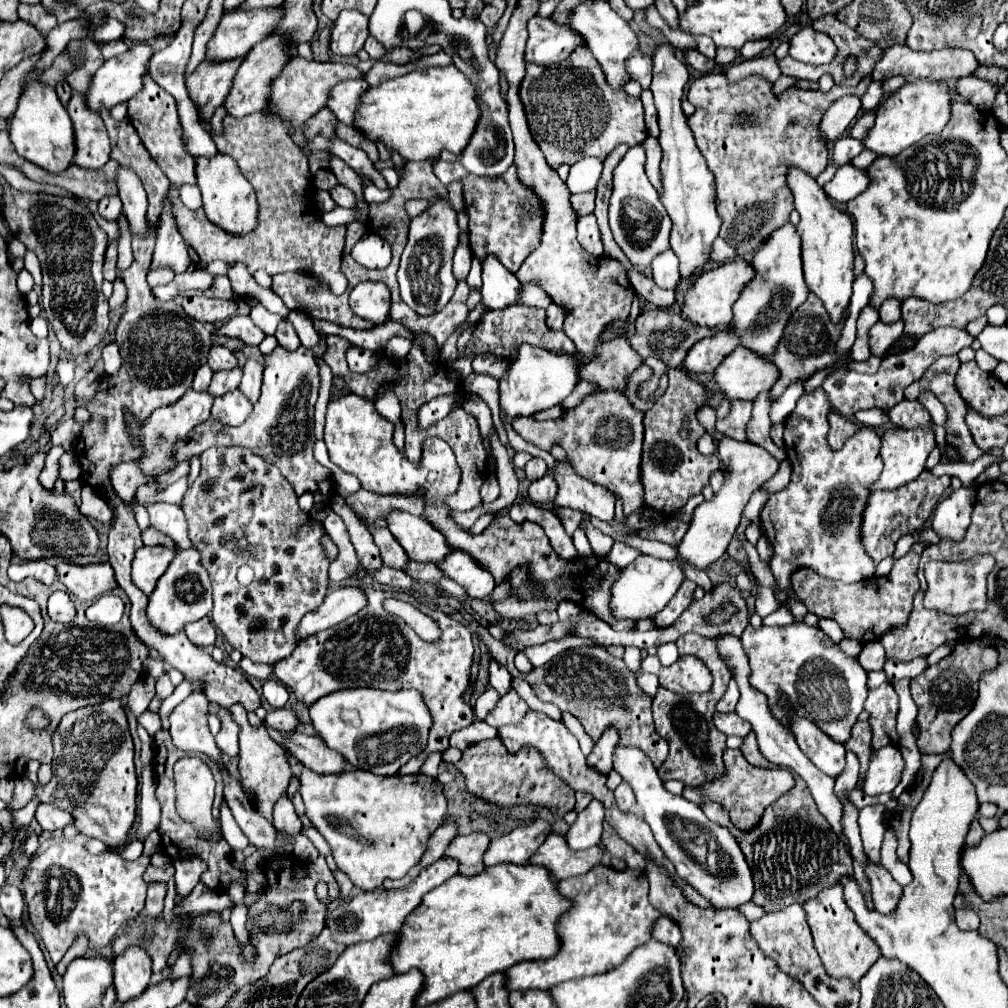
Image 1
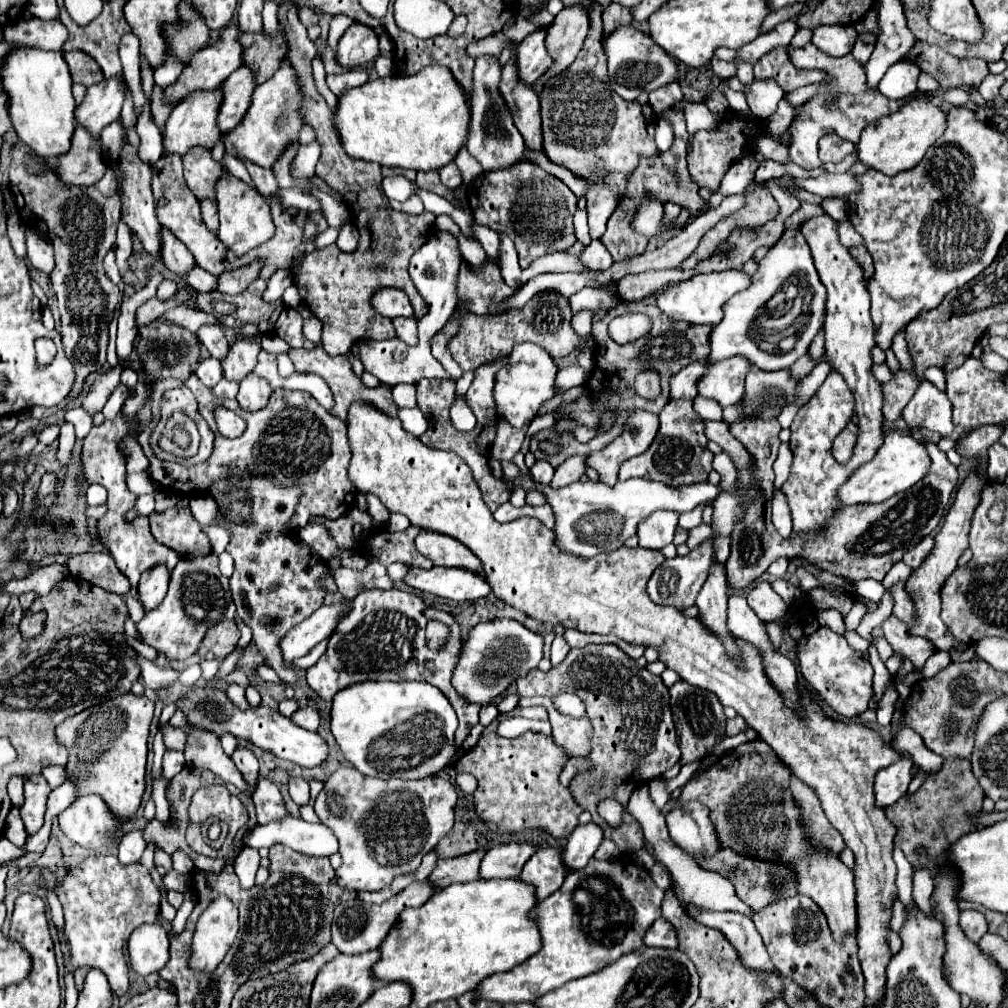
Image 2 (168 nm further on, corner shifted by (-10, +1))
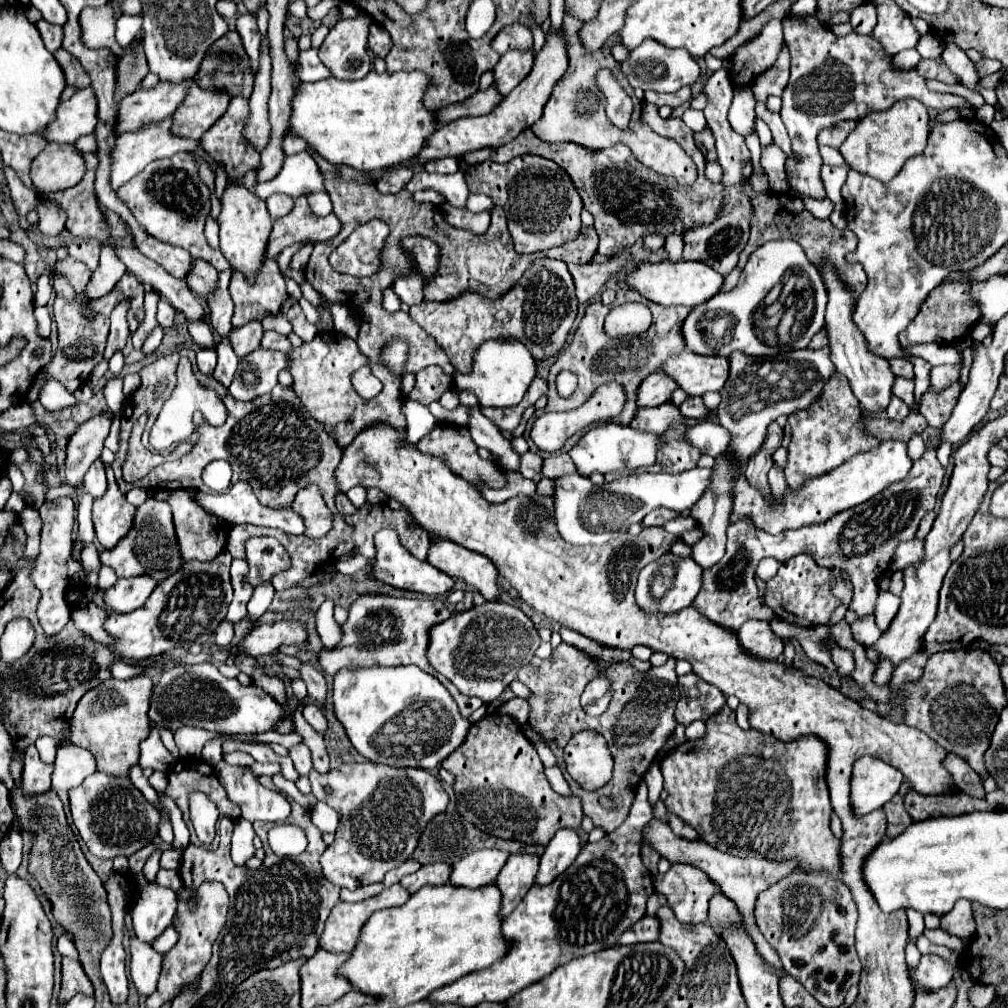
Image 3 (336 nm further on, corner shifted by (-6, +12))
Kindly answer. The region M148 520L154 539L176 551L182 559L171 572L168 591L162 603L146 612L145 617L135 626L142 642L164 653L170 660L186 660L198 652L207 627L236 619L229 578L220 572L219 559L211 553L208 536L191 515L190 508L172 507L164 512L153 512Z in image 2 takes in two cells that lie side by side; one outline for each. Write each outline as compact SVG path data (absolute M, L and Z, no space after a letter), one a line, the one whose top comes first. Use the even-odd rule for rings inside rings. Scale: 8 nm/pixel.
M172 507L164 512L153 512L148 517L150 533L156 541L176 551L182 559L195 555L209 555L211 546L208 536L191 515L190 508Z
M195 555L191 559L180 559L171 572L169 587L162 603L145 613L145 617L135 626L138 629L141 641L151 645L159 653L164 653L170 660L186 660L198 652L202 644L207 627L218 622L235 620L235 606L231 598L229 578L224 577L219 570L217 555Z

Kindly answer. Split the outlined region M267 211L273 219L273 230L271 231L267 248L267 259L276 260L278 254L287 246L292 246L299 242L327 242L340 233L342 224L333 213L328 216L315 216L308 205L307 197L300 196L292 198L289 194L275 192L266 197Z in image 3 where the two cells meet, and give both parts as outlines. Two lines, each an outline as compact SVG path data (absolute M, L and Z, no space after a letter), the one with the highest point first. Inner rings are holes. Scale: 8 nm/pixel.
M279 192L267 196L265 203L271 219L276 221L282 219L283 216L289 215L294 208L294 201L295 198L292 198L289 194Z
M307 197L295 198L294 208L289 215L273 221L267 259L276 260L287 246L299 242L327 242L340 233L342 224L333 213L328 216L315 216L308 205Z

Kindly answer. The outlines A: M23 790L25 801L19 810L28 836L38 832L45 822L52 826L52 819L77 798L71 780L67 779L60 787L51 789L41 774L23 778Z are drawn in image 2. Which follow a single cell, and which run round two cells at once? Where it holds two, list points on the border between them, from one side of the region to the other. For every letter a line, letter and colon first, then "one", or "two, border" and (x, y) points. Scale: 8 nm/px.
A: two, border (51, 789), (46, 800), (45, 821)

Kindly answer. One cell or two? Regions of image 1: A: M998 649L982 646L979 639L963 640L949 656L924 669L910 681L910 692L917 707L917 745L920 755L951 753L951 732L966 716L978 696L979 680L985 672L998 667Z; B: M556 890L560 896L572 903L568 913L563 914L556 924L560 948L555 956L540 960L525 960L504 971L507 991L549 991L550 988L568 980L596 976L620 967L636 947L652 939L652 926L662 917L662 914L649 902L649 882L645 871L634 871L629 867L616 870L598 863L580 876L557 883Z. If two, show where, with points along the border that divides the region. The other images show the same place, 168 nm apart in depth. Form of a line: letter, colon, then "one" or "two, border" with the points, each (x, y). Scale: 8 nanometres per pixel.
A: one
B: one

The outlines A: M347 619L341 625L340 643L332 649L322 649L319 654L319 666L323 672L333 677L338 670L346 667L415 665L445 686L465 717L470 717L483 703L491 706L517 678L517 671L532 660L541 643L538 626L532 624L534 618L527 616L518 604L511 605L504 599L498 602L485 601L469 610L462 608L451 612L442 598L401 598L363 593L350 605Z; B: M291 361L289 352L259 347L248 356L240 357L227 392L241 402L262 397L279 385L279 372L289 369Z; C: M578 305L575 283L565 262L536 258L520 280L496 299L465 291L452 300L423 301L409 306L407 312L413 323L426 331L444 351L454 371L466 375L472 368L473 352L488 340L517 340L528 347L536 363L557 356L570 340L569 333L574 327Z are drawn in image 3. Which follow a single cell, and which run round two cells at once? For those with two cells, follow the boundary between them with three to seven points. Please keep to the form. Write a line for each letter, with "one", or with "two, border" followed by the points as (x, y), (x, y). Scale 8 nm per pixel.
A: two, border (452, 612), (427, 630), (426, 657), (429, 663), (462, 693), (478, 697), (483, 702)
B: one
C: one

